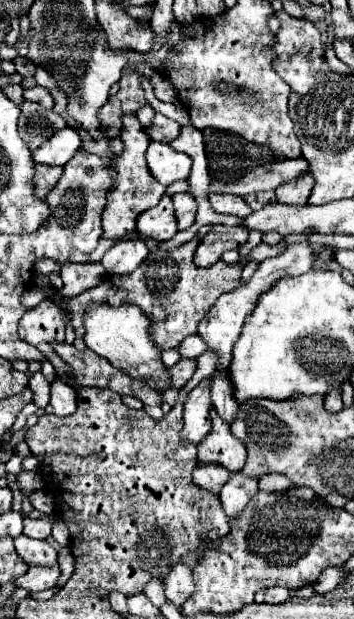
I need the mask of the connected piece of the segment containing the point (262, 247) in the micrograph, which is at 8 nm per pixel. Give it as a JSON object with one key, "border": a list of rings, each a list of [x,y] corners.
{"border":[[[261,242],[259,246],[255,246],[255,248],[249,252],[249,262],[257,262],[257,264],[259,264],[259,262],[271,258],[271,256],[281,254],[283,248],[285,248],[285,242],[281,242],[281,244],[277,244],[277,246],[267,246],[267,244]]]}

